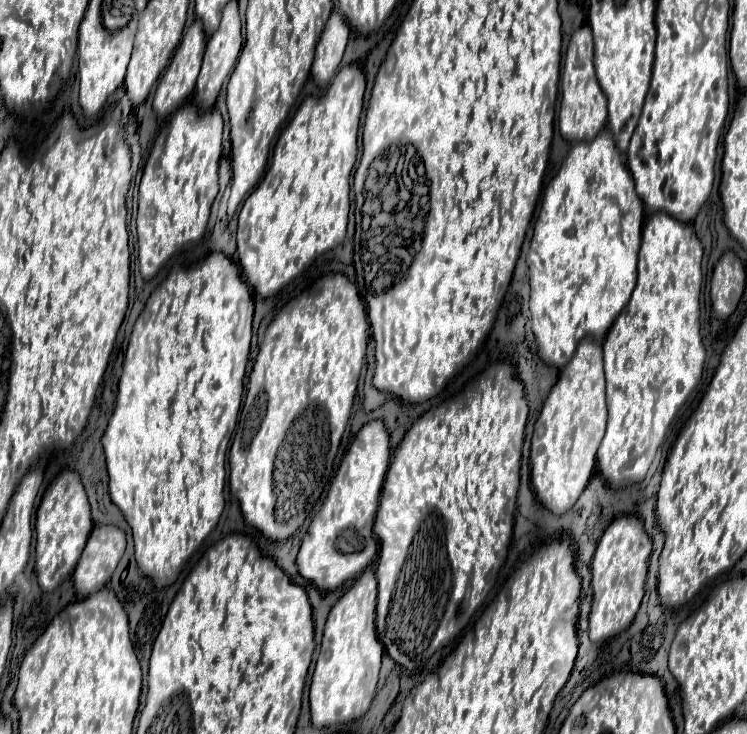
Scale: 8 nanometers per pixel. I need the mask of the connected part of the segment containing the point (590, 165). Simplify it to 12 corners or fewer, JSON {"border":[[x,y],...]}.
{"border":[[609,129],[547,185],[531,329],[561,369],[637,281],[643,203]]}

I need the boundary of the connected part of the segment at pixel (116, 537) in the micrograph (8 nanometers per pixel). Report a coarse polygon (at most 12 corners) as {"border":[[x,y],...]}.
{"border":[[95,525],[73,573],[79,597],[99,591],[125,551],[125,533]]}

